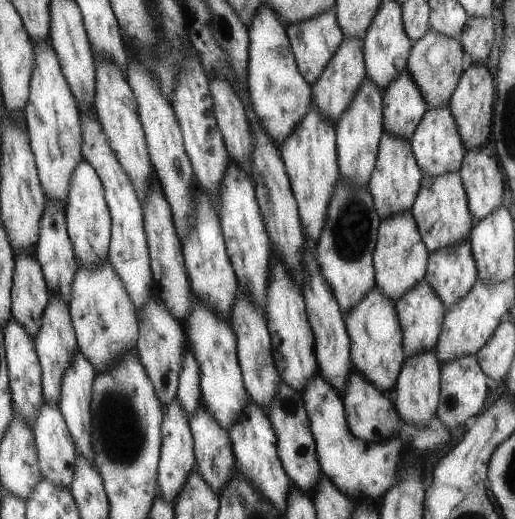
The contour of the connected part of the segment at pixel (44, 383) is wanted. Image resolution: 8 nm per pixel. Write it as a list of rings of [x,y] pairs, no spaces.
[[[47,291],[48,304],[42,314],[42,324],[33,338],[34,348],[41,368],[41,389],[43,403],[58,408],[60,400],[60,382],[64,370],[72,362],[72,354],[76,352],[77,344],[72,321],[69,315],[69,303],[64,302],[55,292]]]

